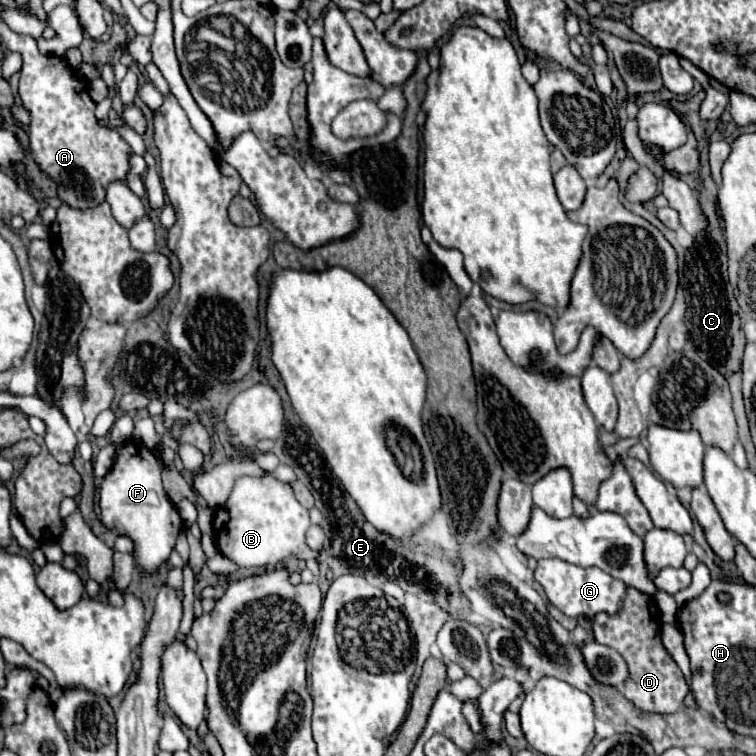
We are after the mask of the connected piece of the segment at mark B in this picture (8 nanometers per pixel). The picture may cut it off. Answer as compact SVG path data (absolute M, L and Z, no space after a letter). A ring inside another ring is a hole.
M265 473L261 477L245 475L241 479L237 479L227 503L215 511L213 535L215 535L219 551L225 557L229 557L231 561L235 561L237 567L253 567L253 569L257 569L257 567L279 567L289 557L297 557L303 561L319 557L319 551L313 551L305 543L305 533L307 533L309 525L311 525L309 511L295 499L289 483L277 481L271 473Z

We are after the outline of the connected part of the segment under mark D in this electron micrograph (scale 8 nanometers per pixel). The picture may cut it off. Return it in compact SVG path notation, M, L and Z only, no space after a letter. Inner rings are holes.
M627 587L623 605L615 615L597 613L593 617L595 641L607 647L613 647L617 653L623 655L627 663L629 677L625 679L623 695L643 711L665 715L665 713L675 713L683 705L683 699L689 693L689 685L681 669L675 665L675 661L669 657L667 649L663 647L661 625L663 625L661 613L653 597L633 587Z

